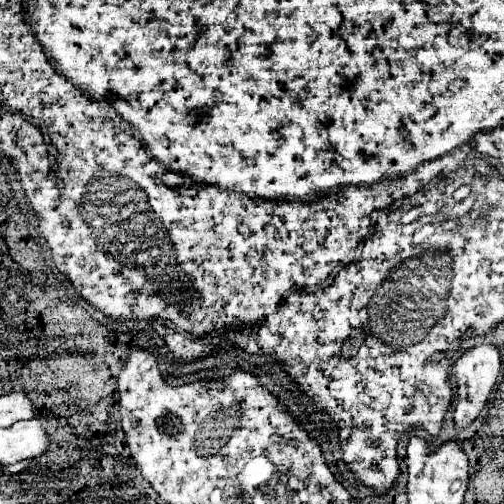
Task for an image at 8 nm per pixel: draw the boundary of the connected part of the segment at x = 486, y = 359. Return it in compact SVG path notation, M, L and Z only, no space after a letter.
M477 345L473 349L469 349L455 365L453 365L453 375L457 379L457 399L455 399L455 411L453 411L453 421L455 427L461 431L465 427L469 427L475 417L479 417L479 413L483 411L489 393L497 381L499 375L499 367L501 367L501 359L499 359L499 349L495 345Z

